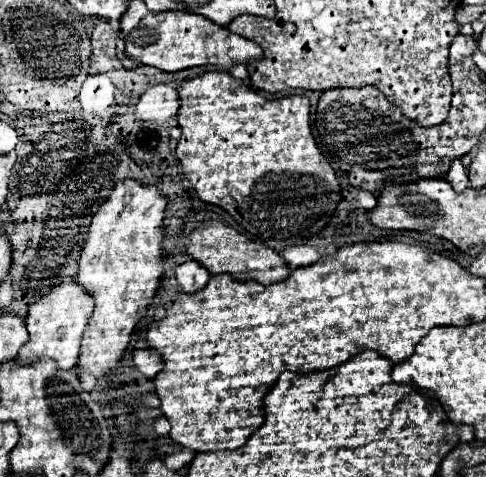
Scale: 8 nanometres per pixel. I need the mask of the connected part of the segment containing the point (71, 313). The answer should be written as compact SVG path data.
M66 281L66 283L52 287L48 295L40 297L36 303L28 307L26 327L30 333L30 341L18 351L18 361L32 363L34 359L50 357L62 369L70 369L70 365L74 367L74 363L78 361L78 353L80 353L82 333L92 315L92 309L94 309L92 295L76 281Z

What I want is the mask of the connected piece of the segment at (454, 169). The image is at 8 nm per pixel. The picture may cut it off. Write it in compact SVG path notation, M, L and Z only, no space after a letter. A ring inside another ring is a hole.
M456 159L446 175L446 181L454 187L454 191L464 191L470 187L470 181L468 181L468 173L464 169L464 165L460 163L460 159Z

